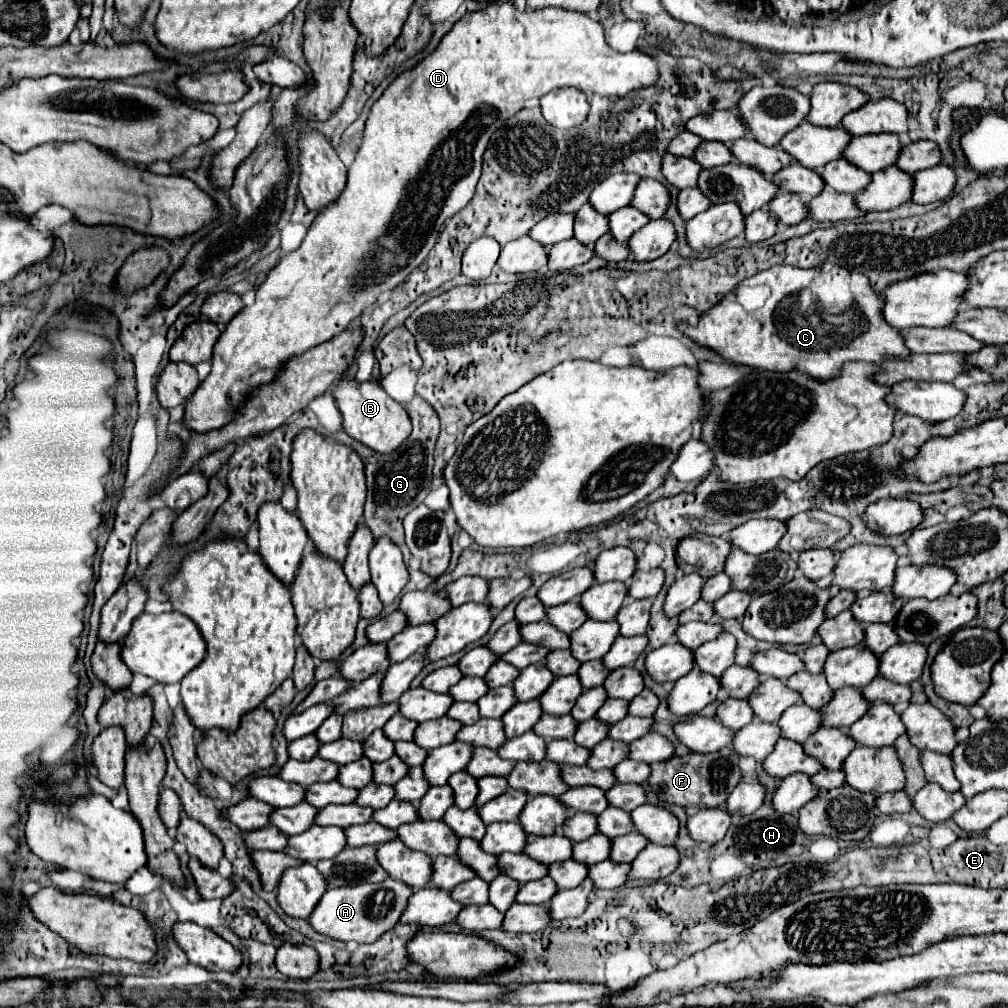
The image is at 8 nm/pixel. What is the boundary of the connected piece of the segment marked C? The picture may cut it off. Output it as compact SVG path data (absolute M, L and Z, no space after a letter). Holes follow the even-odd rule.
M823 263L815 269L799 269L793 265L775 265L767 271L761 271L747 279L749 285L767 285L771 289L771 297L757 311L745 311L733 293L729 293L719 305L709 309L697 327L681 325L681 331L695 339L701 345L711 347L721 353L725 359L751 365L763 371L801 371L815 379L835 379L841 373L843 363L847 361L869 361L881 363L883 359L909 359L911 351L907 349L903 335L899 329L891 327L883 319L883 297L871 289L869 279L861 273L847 271L843 267ZM831 309L839 309L835 315Z

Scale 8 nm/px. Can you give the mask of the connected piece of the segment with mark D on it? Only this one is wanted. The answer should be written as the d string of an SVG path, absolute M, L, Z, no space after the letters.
M511 3L489 5L483 11L467 13L463 19L459 19L453 25L453 29L443 37L439 47L429 57L425 57L415 69L401 73L385 89L385 93L373 103L369 119L367 119L367 125L365 125L365 133L363 133L363 145L357 151L355 161L353 161L353 165L347 171L347 185L345 185L345 189L341 191L341 195L331 205L327 205L323 211L319 211L319 215L315 217L313 225L309 227L309 233L305 235L303 243L295 251L291 251L291 253L281 257L281 261L275 265L275 271L271 271L271 275L265 279L265 283L257 289L255 303L251 307L243 307L239 311L239 315L235 315L235 319L231 319L227 323L227 329L221 333L221 337L219 337L219 341L215 345L215 351L213 351L213 369L211 369L209 377L197 387L193 397L185 403L185 415L183 415L181 423L185 427L193 429L193 431L199 431L199 433L207 433L211 429L219 429L219 427L227 425L227 421L231 421L233 415L235 415L235 405L239 405L245 399L245 395L253 387L257 387L259 383L269 383L277 375L279 367L291 355L301 355L303 351L307 351L307 349L311 349L311 347L315 347L315 345L339 335L349 325L349 321L359 317L367 307L371 307L383 291L391 291L401 281L405 281L407 275L411 271L415 271L425 261L427 253L435 245L439 229L441 229L441 223L445 219L449 219L451 215L455 215L457 211L461 211L463 205L467 205L471 201L471 197L475 193L475 185L477 185L479 175L481 175L481 157L483 157L483 151L487 149L487 143L489 143L491 135L509 117L513 117L517 111L521 111L523 103L527 99L543 97L545 93L549 93L553 89L561 89L561 87L575 87L575 89L579 89L583 93L601 93L603 97L625 97L631 91L639 91L639 89L655 85L657 79L659 79L657 61L651 55L647 55L647 53L643 53L639 49L633 49L629 53L619 53L619 51L611 49L607 39L605 39L603 25L599 21L589 19L587 15L579 15L575 11L559 11L559 7L557 9L555 7L547 7L547 11L525 11L525 13L521 13Z

